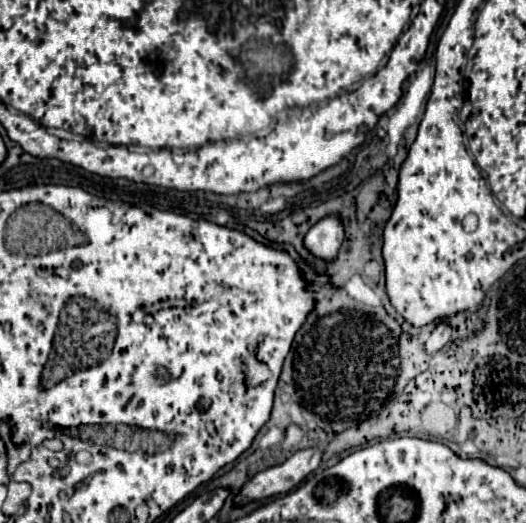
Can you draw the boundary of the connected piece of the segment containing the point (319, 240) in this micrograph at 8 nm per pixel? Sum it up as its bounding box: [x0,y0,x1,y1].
[305,215,343,261]

